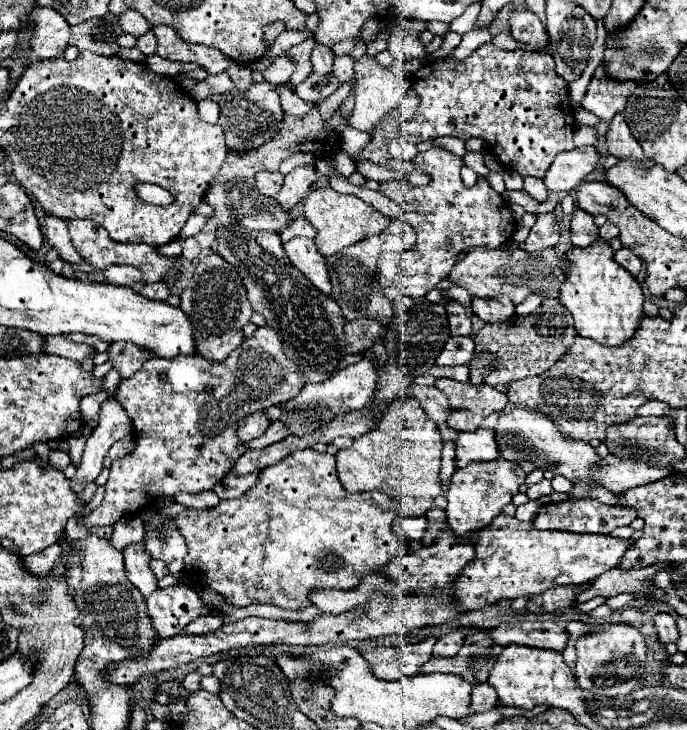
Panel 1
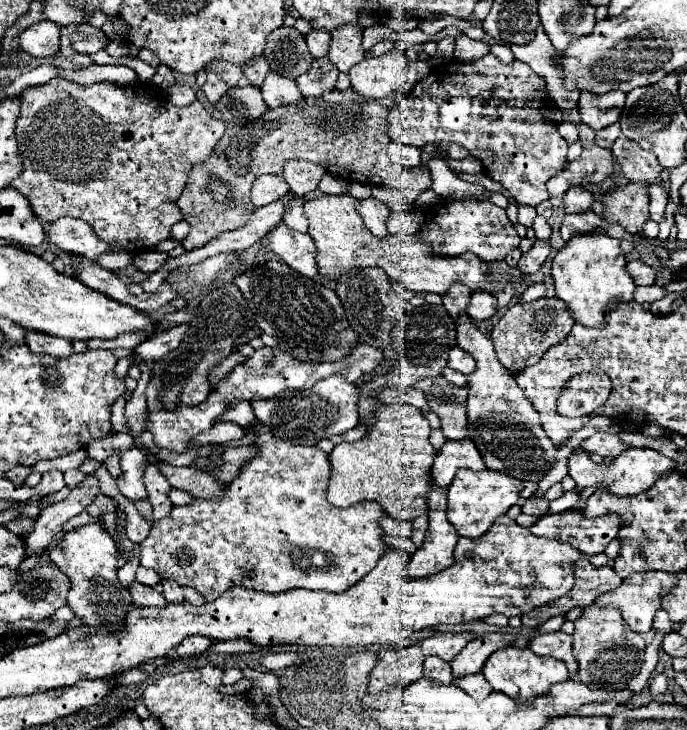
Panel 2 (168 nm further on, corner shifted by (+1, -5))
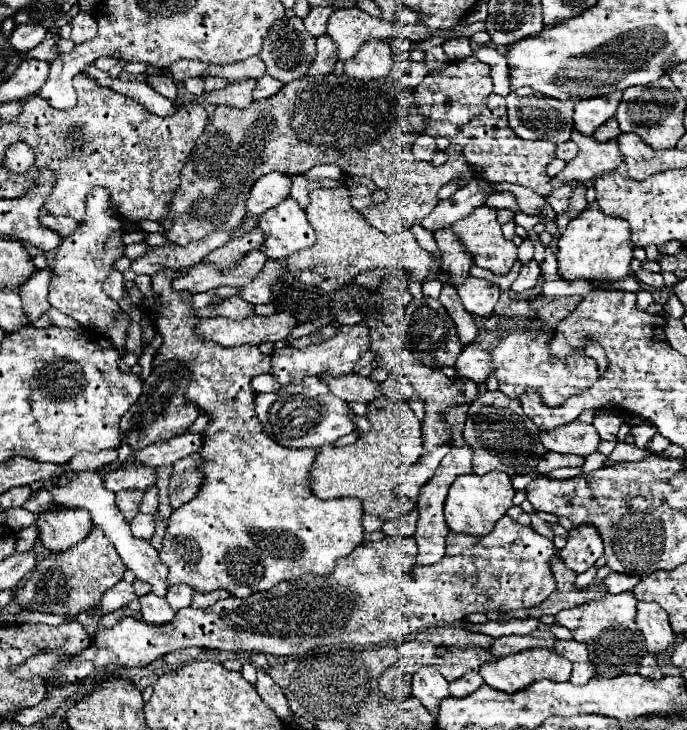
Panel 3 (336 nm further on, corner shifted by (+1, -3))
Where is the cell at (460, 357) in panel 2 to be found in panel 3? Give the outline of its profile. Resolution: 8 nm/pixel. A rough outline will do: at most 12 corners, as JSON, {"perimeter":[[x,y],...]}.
{"perimeter":[[526,298],[484,320],[458,376],[496,372],[508,398],[556,407],[600,374],[584,352],[556,358],[554,330]]}

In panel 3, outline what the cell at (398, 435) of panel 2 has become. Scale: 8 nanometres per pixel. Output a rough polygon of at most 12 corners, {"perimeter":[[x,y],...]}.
{"perimeter":[[408,402],[368,404],[372,428],[316,454],[318,498],[358,498],[392,520],[414,510],[396,486],[424,452]]}

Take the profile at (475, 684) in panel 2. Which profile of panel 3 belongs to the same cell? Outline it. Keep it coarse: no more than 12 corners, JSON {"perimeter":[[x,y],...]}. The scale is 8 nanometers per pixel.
{"perimeter":[[478,672],[450,684],[450,694],[456,698],[472,694],[484,680]]}

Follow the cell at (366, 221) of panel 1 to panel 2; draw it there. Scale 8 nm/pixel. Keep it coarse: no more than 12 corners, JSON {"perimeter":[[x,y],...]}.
{"perimeter":[[348,194],[304,202],[330,280],[378,266],[414,292],[454,282],[508,306],[528,278],[506,260],[452,260],[416,236],[378,238]]}

